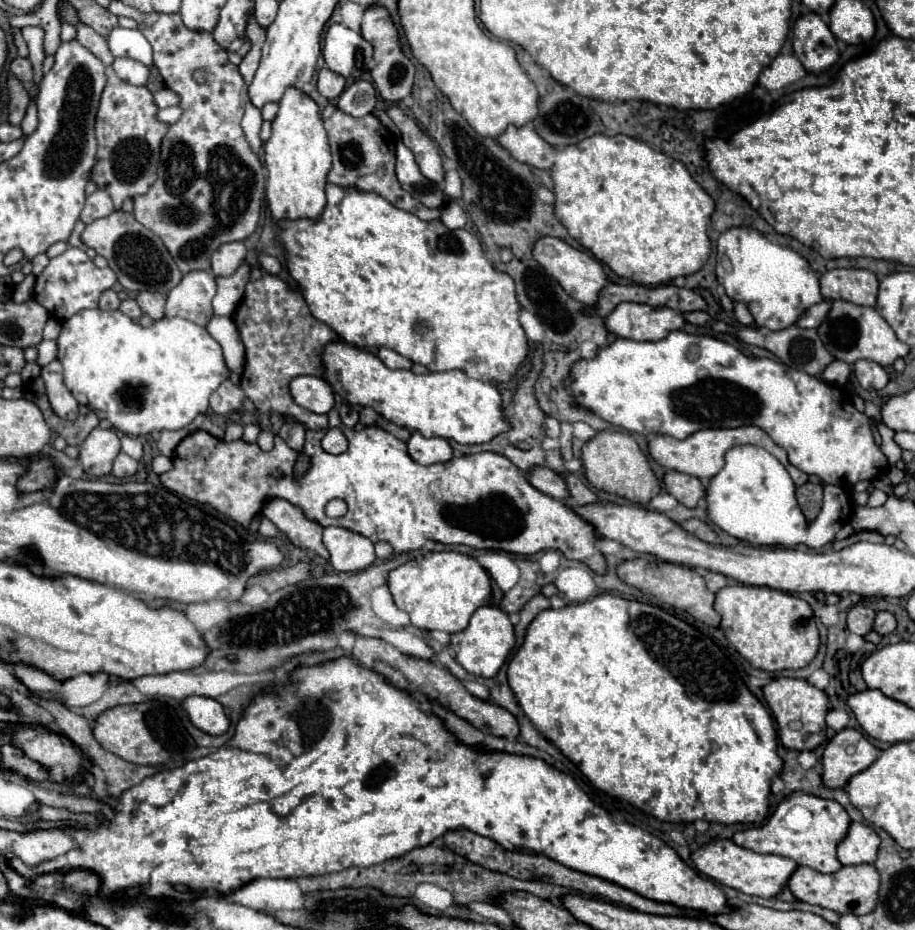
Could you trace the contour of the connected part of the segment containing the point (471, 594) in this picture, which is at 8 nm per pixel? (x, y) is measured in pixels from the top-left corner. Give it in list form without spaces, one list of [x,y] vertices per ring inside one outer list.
[[[455,550],[438,551],[420,561],[400,565],[398,569],[390,571],[388,587],[394,603],[406,611],[412,625],[422,631],[464,631],[472,613],[484,605],[490,605],[492,597],[492,581],[488,571],[474,557]]]

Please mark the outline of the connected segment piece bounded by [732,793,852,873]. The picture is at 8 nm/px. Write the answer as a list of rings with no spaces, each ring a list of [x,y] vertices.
[[[792,793],[778,805],[778,809],[764,821],[764,825],[740,831],[732,841],[756,853],[790,857],[798,865],[812,867],[820,873],[836,873],[842,867],[836,857],[836,845],[846,837],[850,823],[852,821],[840,803],[808,793]]]

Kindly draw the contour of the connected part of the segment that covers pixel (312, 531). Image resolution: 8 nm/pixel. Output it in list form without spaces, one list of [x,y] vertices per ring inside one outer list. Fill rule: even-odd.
[[[268,499],[262,507],[262,515],[268,517],[296,547],[312,549],[324,559],[330,557],[322,543],[322,527],[314,525],[314,521],[306,521],[296,505],[284,499]]]

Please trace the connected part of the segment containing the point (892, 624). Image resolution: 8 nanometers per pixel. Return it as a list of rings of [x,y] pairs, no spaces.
[[[880,611],[876,615],[876,621],[874,621],[874,631],[878,631],[880,635],[888,635],[896,629],[896,617],[888,611]]]

